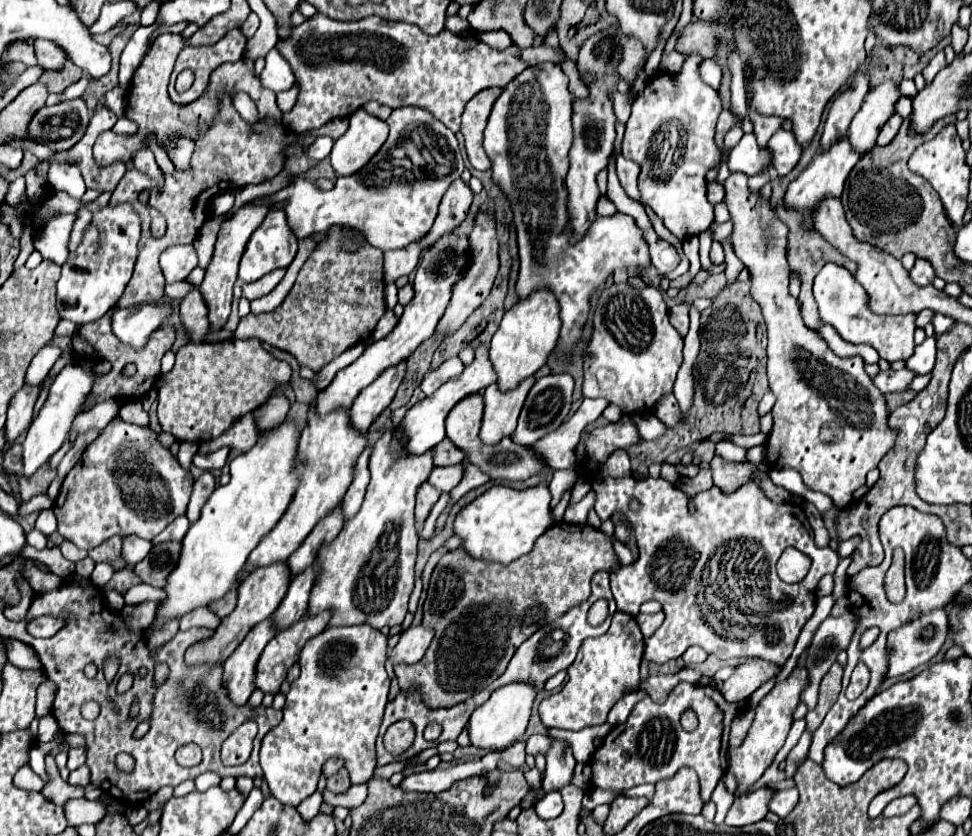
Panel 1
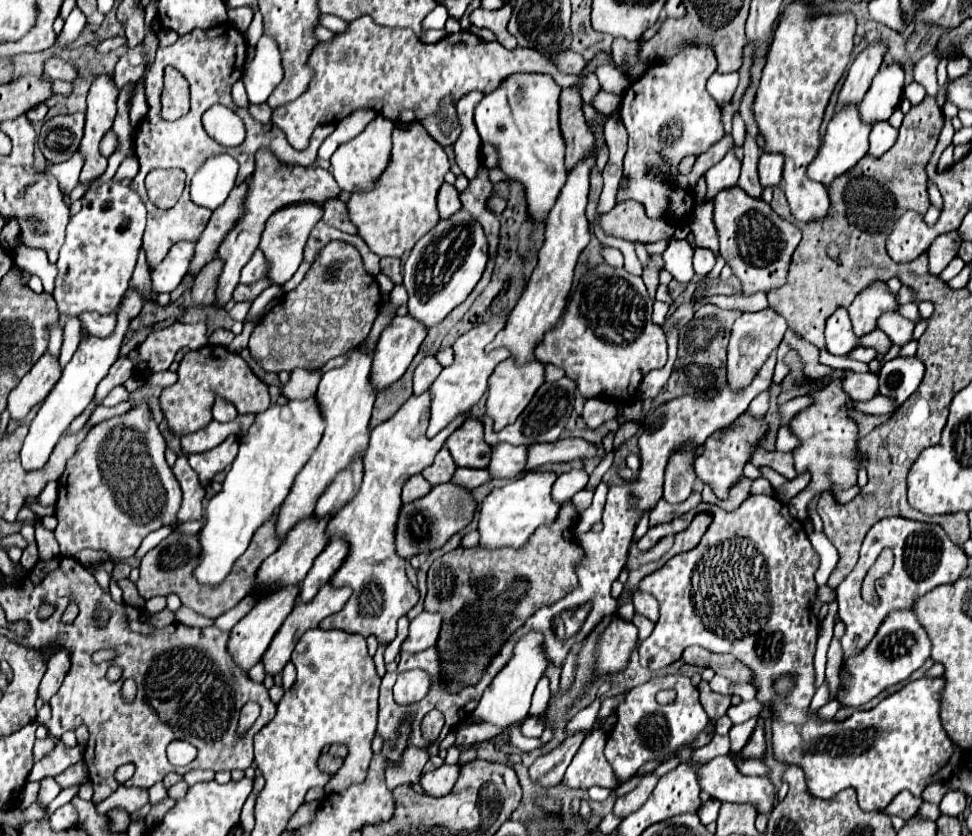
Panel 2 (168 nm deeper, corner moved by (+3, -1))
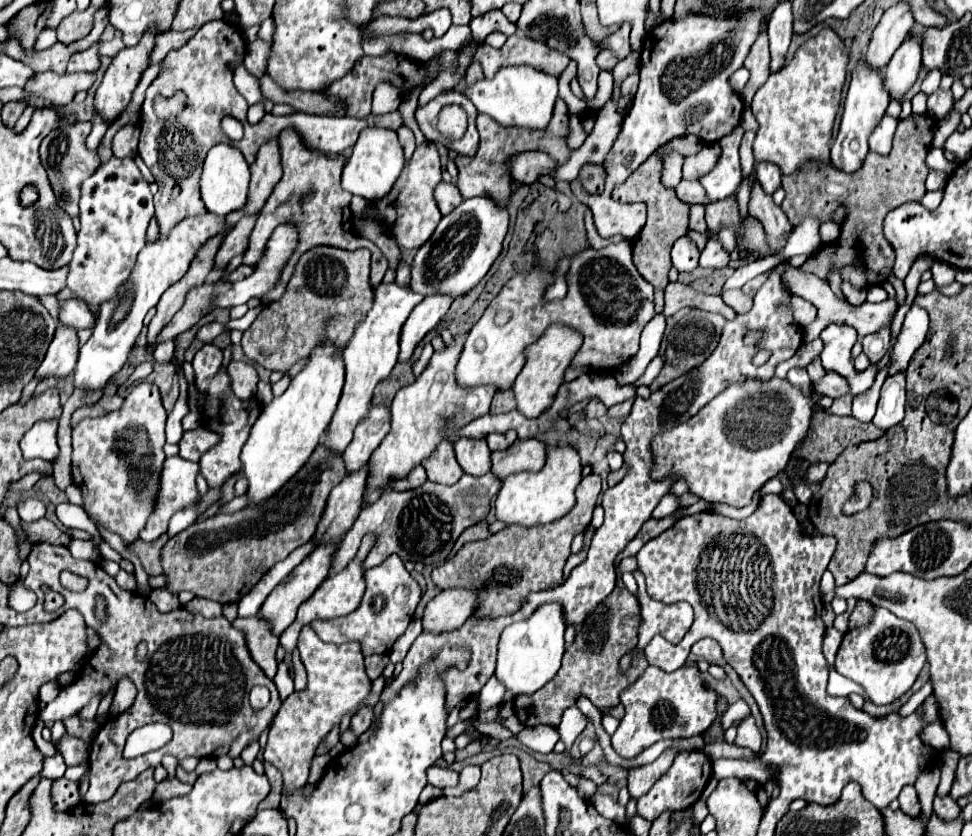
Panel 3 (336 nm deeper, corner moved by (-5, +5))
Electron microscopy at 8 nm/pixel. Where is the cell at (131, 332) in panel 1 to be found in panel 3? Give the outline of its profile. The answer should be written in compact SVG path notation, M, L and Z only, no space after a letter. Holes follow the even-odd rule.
M60 300L58 318L64 326L72 326L76 330L94 326L94 316L82 300Z

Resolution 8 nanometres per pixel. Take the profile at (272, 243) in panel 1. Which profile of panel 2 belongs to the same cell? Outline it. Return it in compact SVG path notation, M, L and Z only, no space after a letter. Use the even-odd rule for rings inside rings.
M258 248L258 250L254 252L254 256L250 258L250 262L242 268L240 282L242 282L242 284L252 284L252 282L264 278L264 276L268 274L268 270L270 270L270 264L268 264L266 256L262 254L262 250Z

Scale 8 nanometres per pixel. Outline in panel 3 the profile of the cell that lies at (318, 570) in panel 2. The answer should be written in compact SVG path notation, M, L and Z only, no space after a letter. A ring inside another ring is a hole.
M488 472L484 476L462 476L462 480L454 486L442 486L434 482L424 482L420 488L408 492L394 492L388 490L380 496L380 500L372 506L366 506L360 516L356 518L354 526L342 538L330 574L336 574L346 568L346 564L356 556L360 542L366 534L376 534L378 544L370 550L370 556L364 562L364 568L374 568L382 564L388 556L398 554L404 562L422 562L428 564L442 564L446 562L456 538L470 526L482 522L490 510L490 500L502 488L502 480ZM398 524L398 532L396 532Z

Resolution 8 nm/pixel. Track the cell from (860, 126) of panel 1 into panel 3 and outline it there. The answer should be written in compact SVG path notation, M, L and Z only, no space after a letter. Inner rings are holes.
M908 36L884 68L884 84L888 86L894 100L900 100L902 94L906 94L906 90L916 82L920 66L922 40L918 36Z

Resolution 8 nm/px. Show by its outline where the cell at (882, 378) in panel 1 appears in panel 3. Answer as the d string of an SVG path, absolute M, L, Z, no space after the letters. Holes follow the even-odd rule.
M828 372L818 384L810 386L812 396L804 394L798 386L792 386L786 378L770 378L770 380L758 380L750 378L744 382L736 382L728 386L722 394L718 394L710 404L706 404L698 414L694 414L688 422L682 422L670 430L664 430L656 434L650 442L652 452L652 480L686 480L688 492L696 494L698 498L714 504L728 504L734 508L748 506L752 502L752 496L756 490L760 490L768 480L778 476L794 448L806 438L810 428L810 418L814 414L816 404L822 396L838 398L842 394L850 392L850 384L842 376L834 376L834 372Z

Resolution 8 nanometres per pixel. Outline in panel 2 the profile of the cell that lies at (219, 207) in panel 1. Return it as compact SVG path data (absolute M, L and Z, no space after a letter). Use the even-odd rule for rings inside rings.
M228 154L208 158L191 180L192 201L210 210L216 210L220 204L224 204L224 200L234 188L238 169L238 162L234 162L234 158Z

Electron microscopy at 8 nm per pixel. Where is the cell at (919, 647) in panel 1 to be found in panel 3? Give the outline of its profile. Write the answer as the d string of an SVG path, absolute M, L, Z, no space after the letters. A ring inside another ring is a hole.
M874 606L874 614L866 626L852 628L844 634L834 662L836 672L864 686L874 704L892 704L906 694L916 682L924 664L926 654L918 630L880 606Z

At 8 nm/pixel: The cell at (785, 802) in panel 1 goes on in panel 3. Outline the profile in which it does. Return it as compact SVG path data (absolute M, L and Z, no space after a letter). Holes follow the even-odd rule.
M648 666L644 674L632 682L622 694L620 702L626 708L620 726L612 734L610 742L618 756L636 758L646 746L662 738L688 738L704 734L716 720L718 692L714 692L702 678L698 668L682 666L676 672L662 672L654 666Z

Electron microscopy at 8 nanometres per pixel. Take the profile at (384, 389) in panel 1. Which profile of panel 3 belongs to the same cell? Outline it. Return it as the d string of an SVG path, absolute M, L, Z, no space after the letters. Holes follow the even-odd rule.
M434 294L426 296L408 316L404 328L402 328L402 338L400 338L400 362L410 360L414 348L418 342L440 322L440 318L448 312L452 304L450 294Z

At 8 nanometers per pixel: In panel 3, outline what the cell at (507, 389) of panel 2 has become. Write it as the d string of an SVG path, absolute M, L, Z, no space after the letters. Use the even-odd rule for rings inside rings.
M552 324L544 330L542 338L538 342L534 342L530 348L526 348L526 366L522 368L520 376L514 382L514 394L516 394L516 402L518 402L518 410L526 416L526 418L536 418L542 412L546 412L546 408L550 408L550 402L554 400L558 386L564 382L564 372L570 366L572 358L576 356L576 352L582 346L582 334L572 330L566 324Z

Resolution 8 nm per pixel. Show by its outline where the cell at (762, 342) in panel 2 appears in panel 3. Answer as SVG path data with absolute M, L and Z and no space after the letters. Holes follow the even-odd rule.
M670 282L666 286L666 306L664 306L664 316L672 316L680 308L696 308L696 310L708 310L708 312L718 312L724 318L736 316L732 308L728 308L720 296L708 296L704 292L696 292L686 284L680 282Z

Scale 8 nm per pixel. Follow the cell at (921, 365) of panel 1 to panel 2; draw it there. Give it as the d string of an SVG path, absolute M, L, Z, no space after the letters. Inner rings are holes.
M896 356L886 360L880 370L880 394L896 398L898 406L920 386L924 378L924 362L918 356Z

